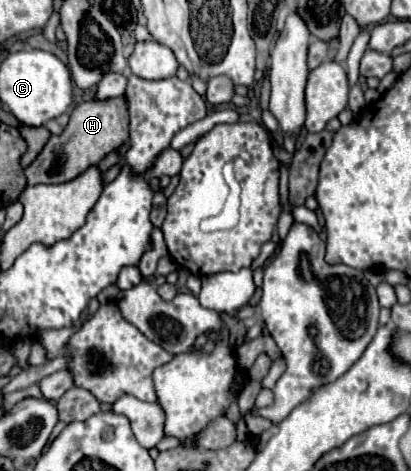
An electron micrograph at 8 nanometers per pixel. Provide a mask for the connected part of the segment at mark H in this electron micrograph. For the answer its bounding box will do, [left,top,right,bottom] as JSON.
[25,99,129,185]

